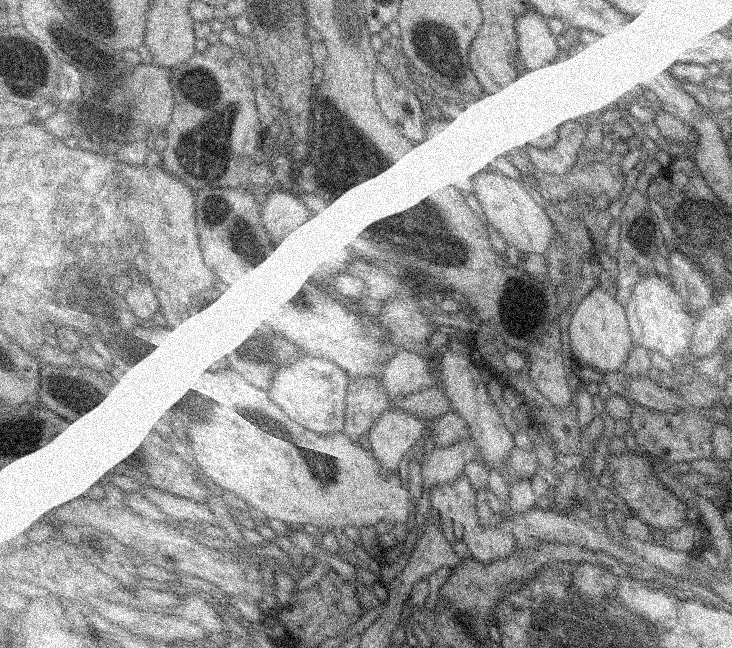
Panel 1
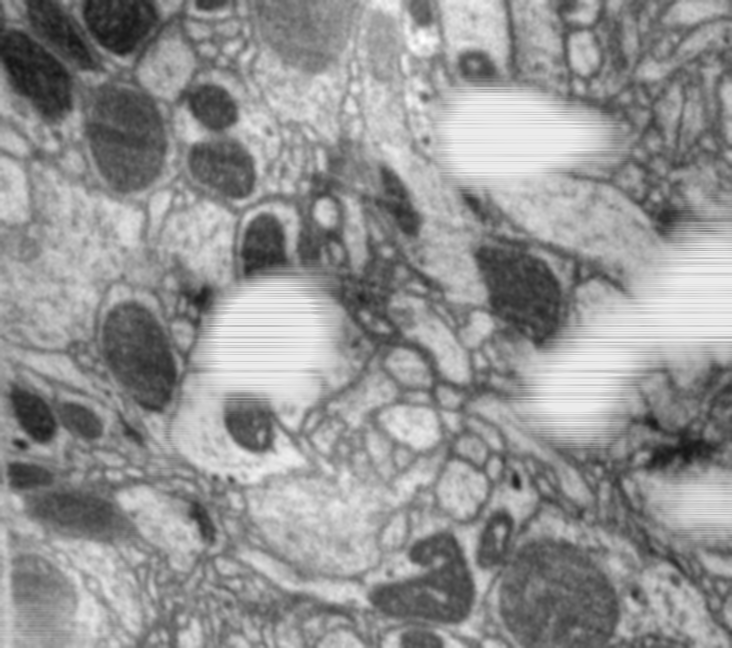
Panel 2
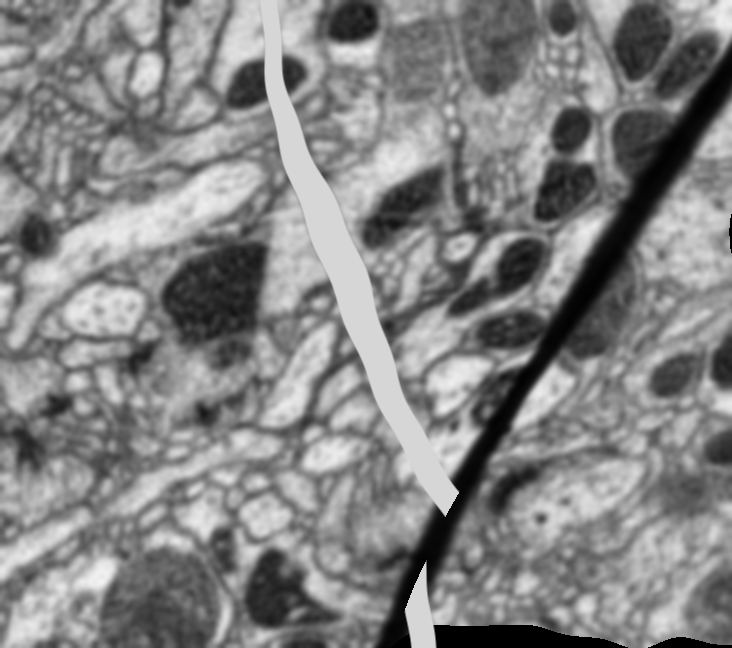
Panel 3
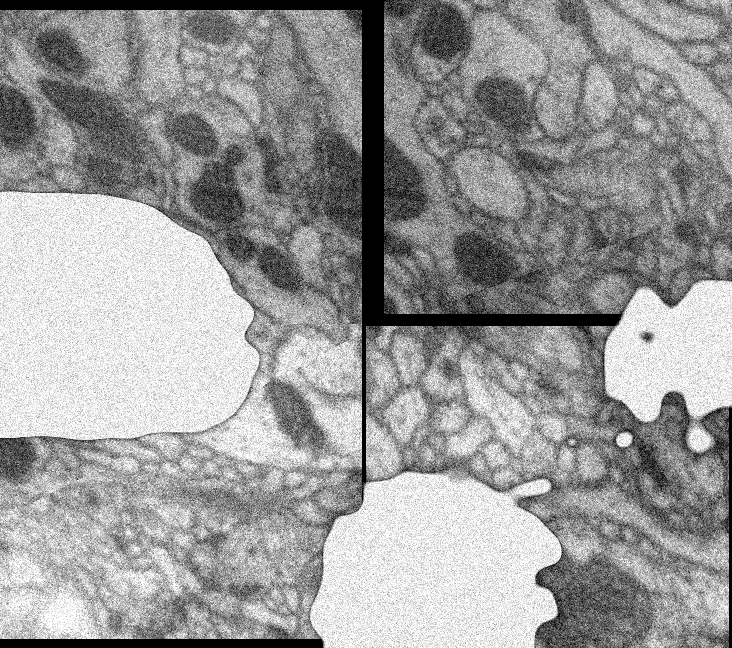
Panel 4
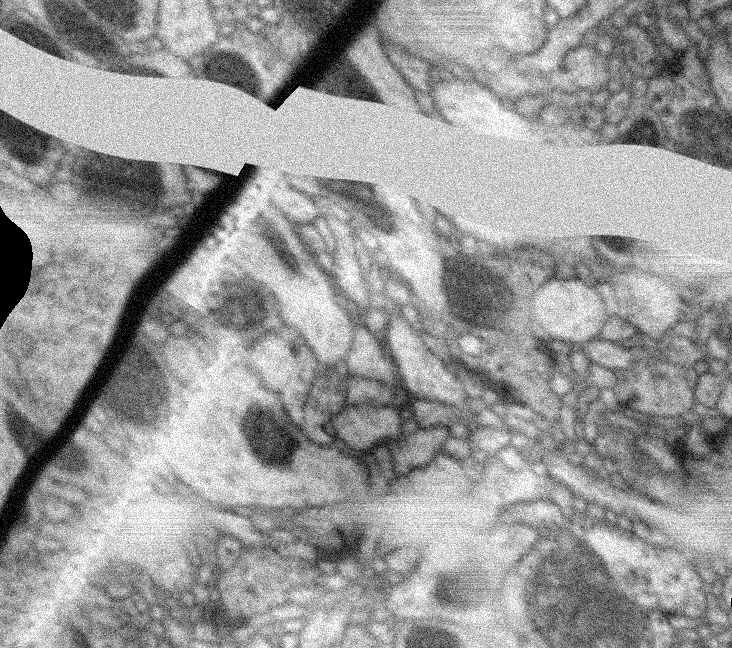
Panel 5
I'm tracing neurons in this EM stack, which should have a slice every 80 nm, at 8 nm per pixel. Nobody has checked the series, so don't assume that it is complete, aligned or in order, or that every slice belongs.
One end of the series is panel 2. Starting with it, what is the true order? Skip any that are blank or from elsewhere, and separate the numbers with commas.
2, 3, 5, 1, 4

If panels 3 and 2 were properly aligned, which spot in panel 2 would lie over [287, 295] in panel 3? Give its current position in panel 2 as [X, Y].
[457, 289]

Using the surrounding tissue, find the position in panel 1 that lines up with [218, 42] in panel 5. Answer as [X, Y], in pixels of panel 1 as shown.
[192, 59]

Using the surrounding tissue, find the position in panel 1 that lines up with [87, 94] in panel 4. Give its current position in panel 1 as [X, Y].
[102, 46]

